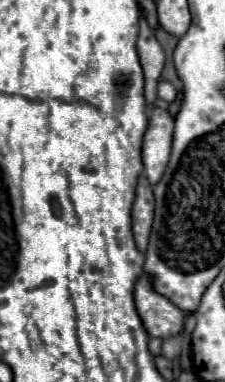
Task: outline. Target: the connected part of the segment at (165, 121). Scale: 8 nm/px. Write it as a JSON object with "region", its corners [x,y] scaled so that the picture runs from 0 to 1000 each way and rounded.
{"region":[[[689,280],[662,312],[662,338],[636,359],[636,432],[644,432],[644,458],[689,484],[742,427],[751,427],[751,401],[760,401],[760,369],[769,369],[769,306],[733,291]]]}

